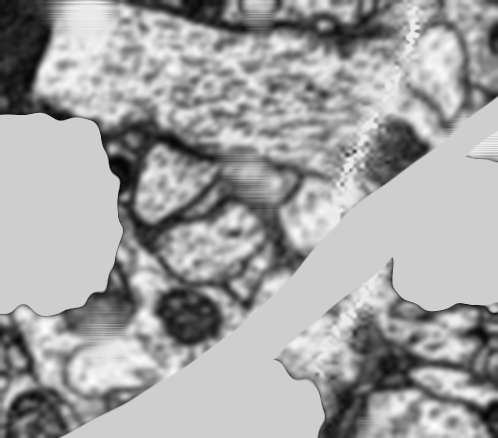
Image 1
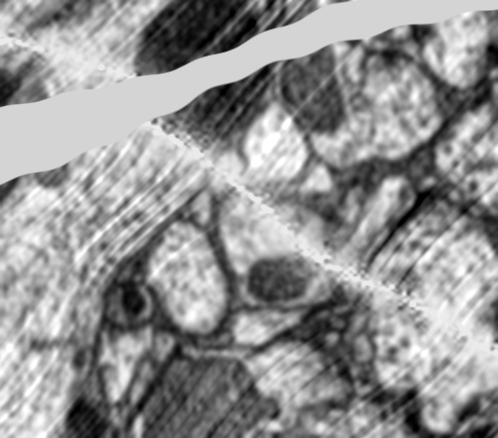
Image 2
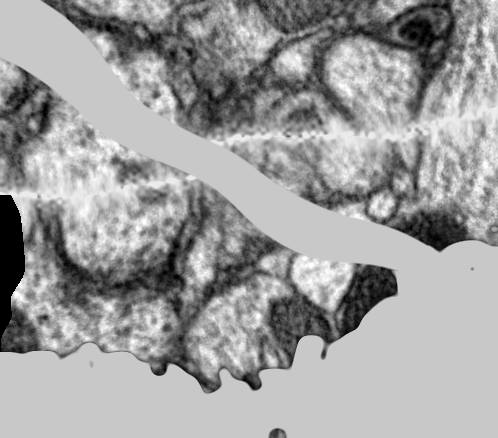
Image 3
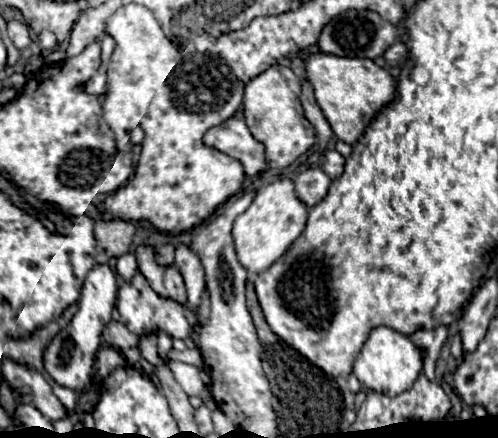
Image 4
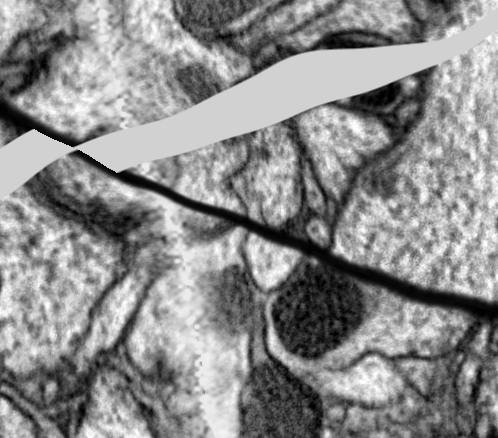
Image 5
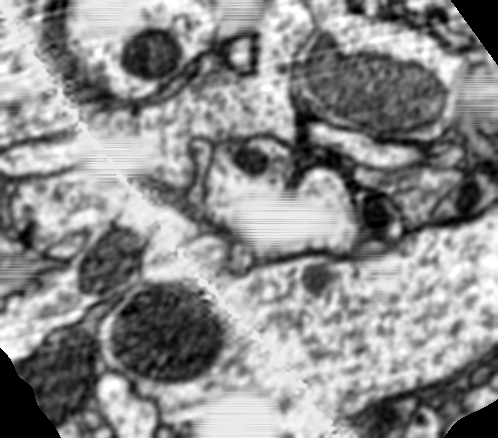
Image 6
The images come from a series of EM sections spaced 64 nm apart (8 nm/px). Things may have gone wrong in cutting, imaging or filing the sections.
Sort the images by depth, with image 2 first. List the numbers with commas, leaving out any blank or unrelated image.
2, 3, 6, 5, 1, 4

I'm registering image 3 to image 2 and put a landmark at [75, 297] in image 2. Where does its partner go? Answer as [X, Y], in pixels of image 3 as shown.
[483, 16]

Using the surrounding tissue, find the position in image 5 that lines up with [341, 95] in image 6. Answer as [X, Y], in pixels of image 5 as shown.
[230, 1]

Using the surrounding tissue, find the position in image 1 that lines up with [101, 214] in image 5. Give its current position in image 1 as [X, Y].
[344, 422]

